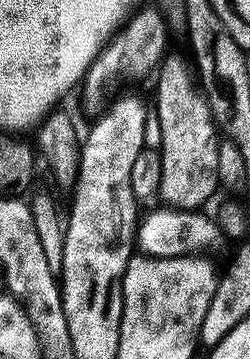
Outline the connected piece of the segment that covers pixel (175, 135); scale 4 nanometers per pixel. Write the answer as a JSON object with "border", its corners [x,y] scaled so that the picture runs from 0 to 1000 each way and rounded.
{"border":[[[692,148],[664,150],[636,178],[636,206],[624,212],[632,220],[620,318],[644,373],[636,554],[648,554],[660,563],[648,568],[676,582],[788,588],[816,579],[804,574],[876,532],[868,504],[876,387],[860,373],[860,345],[848,320],[836,318],[836,301],[820,295],[820,279],[764,217],[760,178],[744,175]]]}

